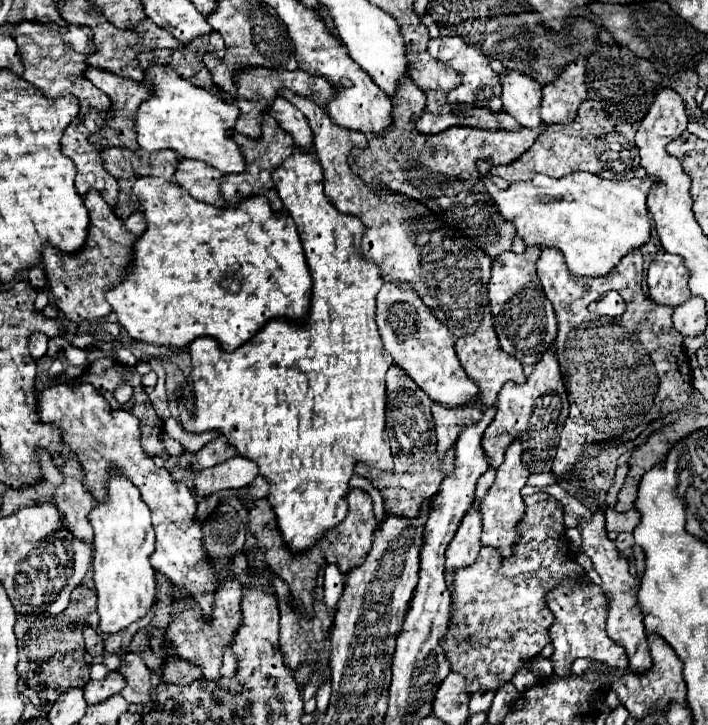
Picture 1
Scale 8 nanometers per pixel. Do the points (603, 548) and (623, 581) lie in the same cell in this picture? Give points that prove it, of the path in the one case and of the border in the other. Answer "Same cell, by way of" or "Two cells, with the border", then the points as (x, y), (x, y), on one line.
Same cell, by way of (606, 568)

